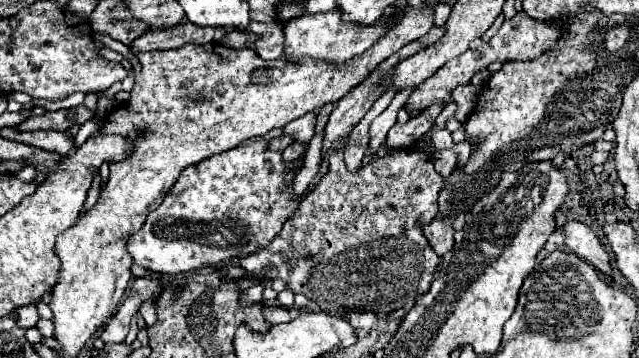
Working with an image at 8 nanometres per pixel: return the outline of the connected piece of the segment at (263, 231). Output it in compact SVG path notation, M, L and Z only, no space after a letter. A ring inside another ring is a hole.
M265 138L243 142L243 146L237 146L227 154L219 154L215 158L189 166L187 170L183 170L159 208L147 216L145 226L131 236L131 242L127 242L127 250L133 256L135 264L159 274L191 272L203 264L219 266L229 258L247 256L263 250L299 208L301 196L293 192L293 178L287 180L285 176L289 170L297 172L301 166L303 162L297 160L291 164L285 162L281 152L271 150L269 140Z

